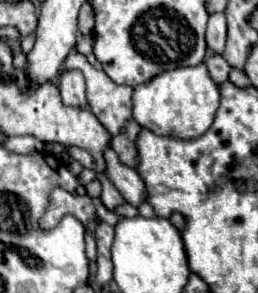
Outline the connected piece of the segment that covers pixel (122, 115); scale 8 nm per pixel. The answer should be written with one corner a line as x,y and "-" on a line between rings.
76,49
68,53
60,71
78,69
86,79
88,105
110,135
122,133
128,119
132,119
132,87
116,85
104,71
94,69

